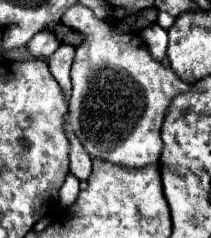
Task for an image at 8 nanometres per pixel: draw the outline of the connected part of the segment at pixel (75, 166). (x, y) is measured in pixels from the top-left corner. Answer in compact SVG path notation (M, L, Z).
M68 132L68 138L70 138L70 174L74 174L80 180L88 180L92 172L92 158L88 156L80 140L76 140L74 134Z

